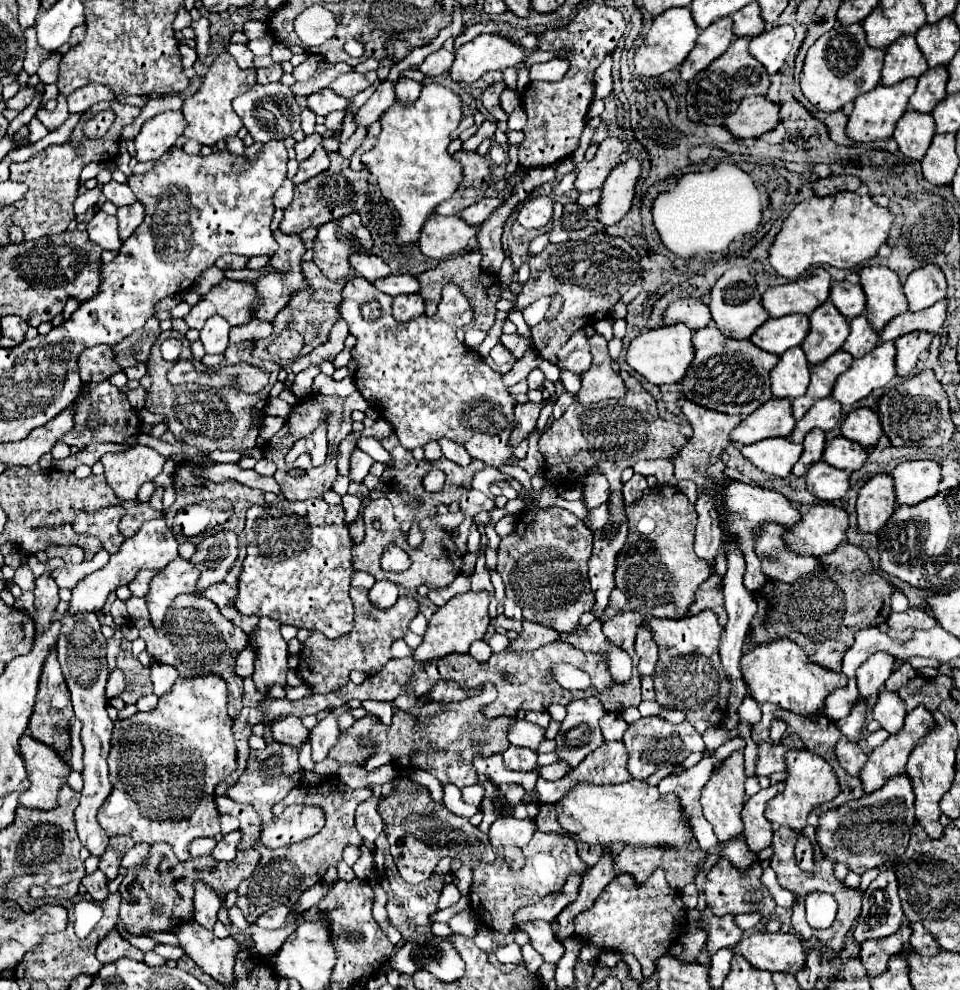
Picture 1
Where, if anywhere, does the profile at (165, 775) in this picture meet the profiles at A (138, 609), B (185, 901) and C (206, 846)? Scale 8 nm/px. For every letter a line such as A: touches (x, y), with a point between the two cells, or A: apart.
A: touches (226, 685)
B: touches (172, 849)
C: touches (194, 839)

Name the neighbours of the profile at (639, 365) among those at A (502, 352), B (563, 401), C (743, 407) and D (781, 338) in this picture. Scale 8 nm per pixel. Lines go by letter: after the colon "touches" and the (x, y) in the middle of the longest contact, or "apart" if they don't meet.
A: apart
B: apart
C: touches (693, 356)
D: apart

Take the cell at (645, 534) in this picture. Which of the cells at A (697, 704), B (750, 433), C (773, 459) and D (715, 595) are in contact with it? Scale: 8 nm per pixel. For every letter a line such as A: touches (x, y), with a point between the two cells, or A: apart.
A: touches (668, 618)
B: apart
C: apart
D: touches (697, 590)

